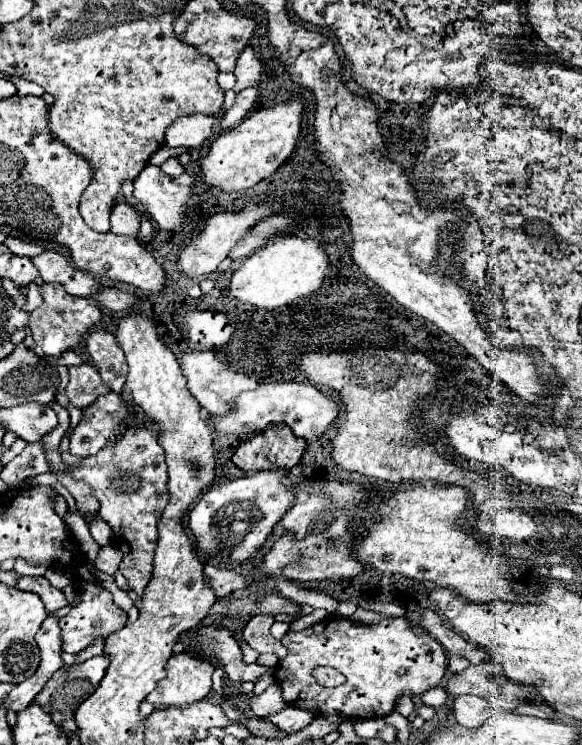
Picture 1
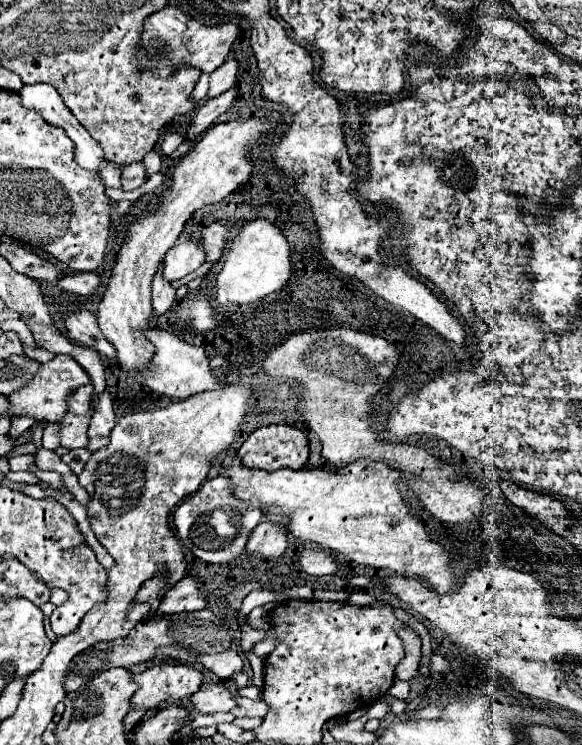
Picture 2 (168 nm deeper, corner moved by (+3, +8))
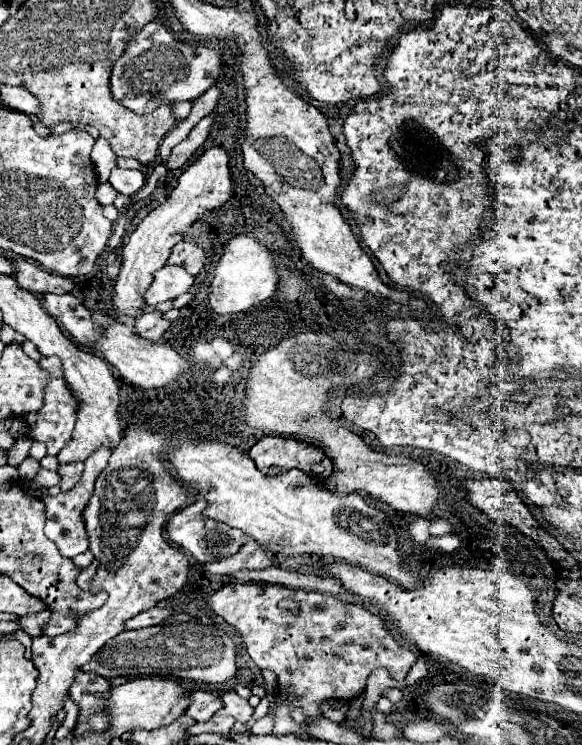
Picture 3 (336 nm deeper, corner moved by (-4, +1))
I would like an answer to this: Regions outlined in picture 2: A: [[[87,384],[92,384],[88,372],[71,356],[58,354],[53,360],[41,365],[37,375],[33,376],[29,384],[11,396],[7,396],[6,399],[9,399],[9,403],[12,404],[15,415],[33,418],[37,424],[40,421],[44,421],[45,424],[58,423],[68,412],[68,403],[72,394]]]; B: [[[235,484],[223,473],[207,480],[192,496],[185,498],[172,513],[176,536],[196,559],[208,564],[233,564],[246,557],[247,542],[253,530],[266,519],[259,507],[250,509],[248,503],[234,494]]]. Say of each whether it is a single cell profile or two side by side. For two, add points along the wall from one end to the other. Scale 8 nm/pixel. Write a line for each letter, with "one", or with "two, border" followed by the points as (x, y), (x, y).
A: one
B: one

